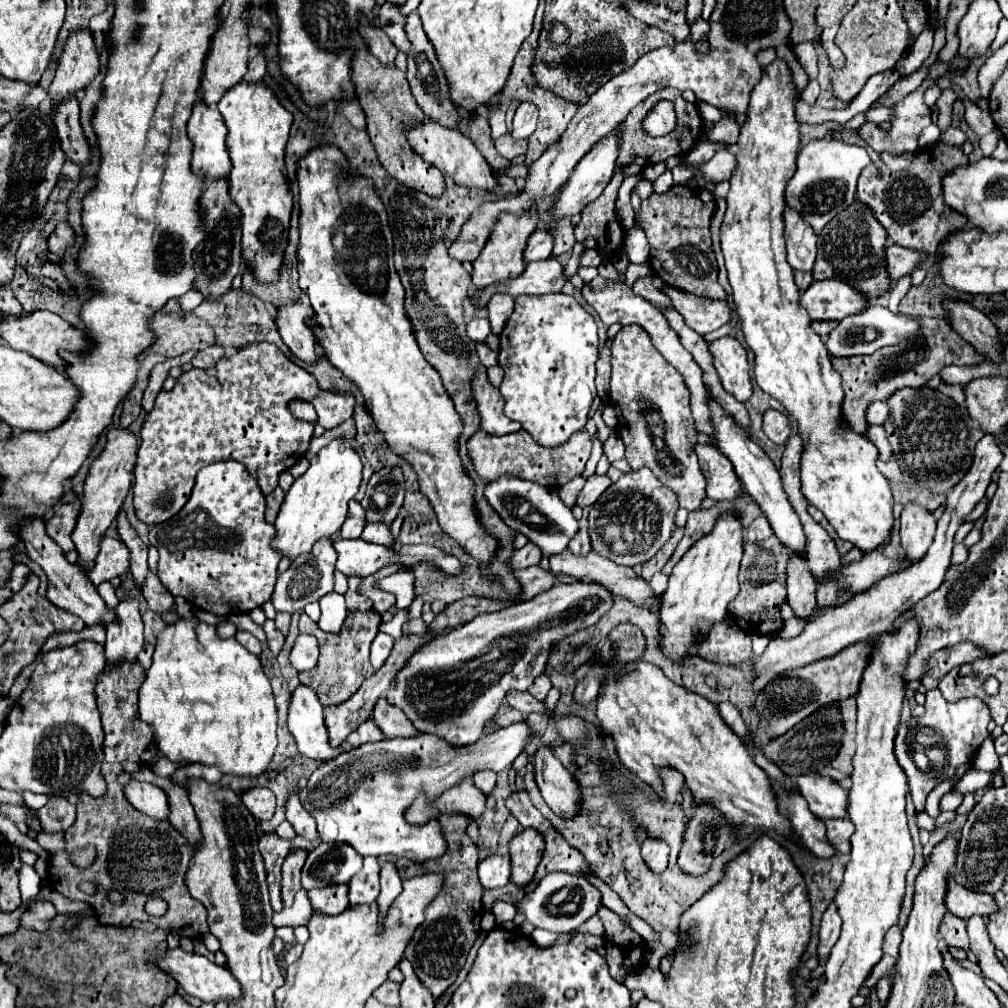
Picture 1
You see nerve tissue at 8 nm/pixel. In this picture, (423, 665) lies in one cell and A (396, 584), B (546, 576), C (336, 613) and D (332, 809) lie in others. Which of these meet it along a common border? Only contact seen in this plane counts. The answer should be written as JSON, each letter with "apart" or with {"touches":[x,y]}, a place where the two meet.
{"A":"apart","B":{"touches":[536,594]},"C":"apart","D":{"touches":[449,742]}}

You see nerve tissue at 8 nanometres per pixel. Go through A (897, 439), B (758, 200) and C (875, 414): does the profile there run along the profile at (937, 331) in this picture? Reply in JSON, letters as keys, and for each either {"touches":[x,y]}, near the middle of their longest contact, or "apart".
{"A":{"touches":[903,387]},"B":{"touches":[843,399]},"C":{"touches":[866,407]}}

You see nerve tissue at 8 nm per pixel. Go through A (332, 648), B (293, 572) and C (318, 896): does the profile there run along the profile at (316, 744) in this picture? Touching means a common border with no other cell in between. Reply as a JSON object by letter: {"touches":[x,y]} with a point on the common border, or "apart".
{"A":{"touches":[314,692]},"B":"apart","C":"apart"}

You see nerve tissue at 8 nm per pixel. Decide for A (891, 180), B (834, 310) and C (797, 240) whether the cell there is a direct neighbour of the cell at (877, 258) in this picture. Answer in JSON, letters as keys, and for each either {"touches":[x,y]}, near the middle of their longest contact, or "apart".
{"A":{"touches":[875,216]},"B":{"touches":[847,285]},"C":{"touches":[816,252]}}

